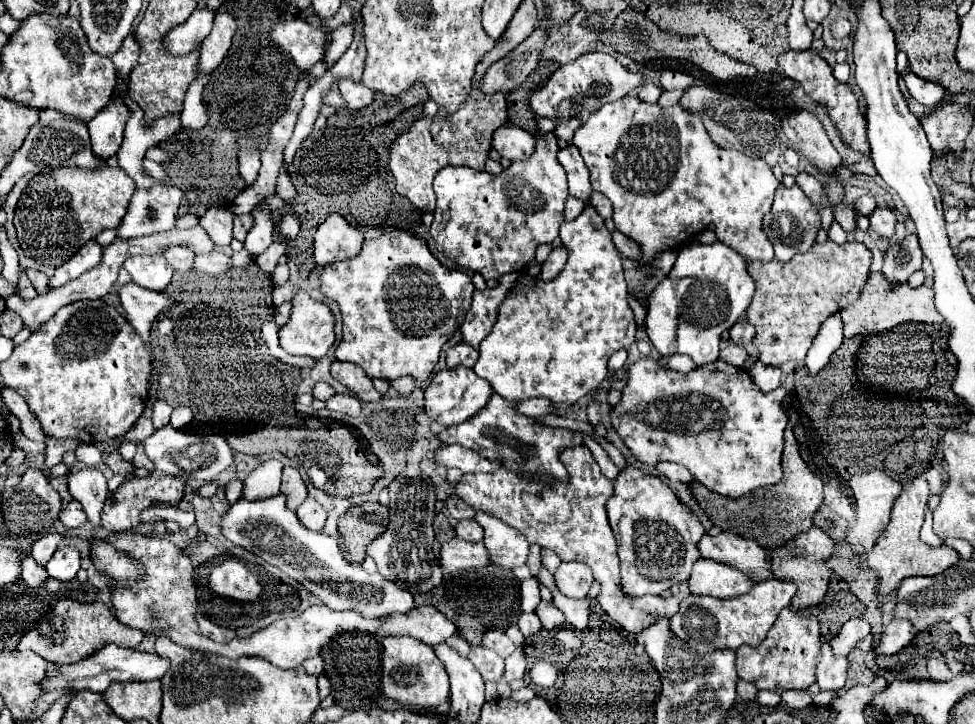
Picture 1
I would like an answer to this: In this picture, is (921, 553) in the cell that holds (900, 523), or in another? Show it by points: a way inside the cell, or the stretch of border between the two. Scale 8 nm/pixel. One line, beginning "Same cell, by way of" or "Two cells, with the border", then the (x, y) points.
Same cell, by way of (912, 538)

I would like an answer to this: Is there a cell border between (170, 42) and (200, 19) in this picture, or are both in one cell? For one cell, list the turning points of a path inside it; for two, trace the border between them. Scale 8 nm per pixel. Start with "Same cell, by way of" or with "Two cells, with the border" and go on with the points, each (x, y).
Same cell, by way of (183, 35)

